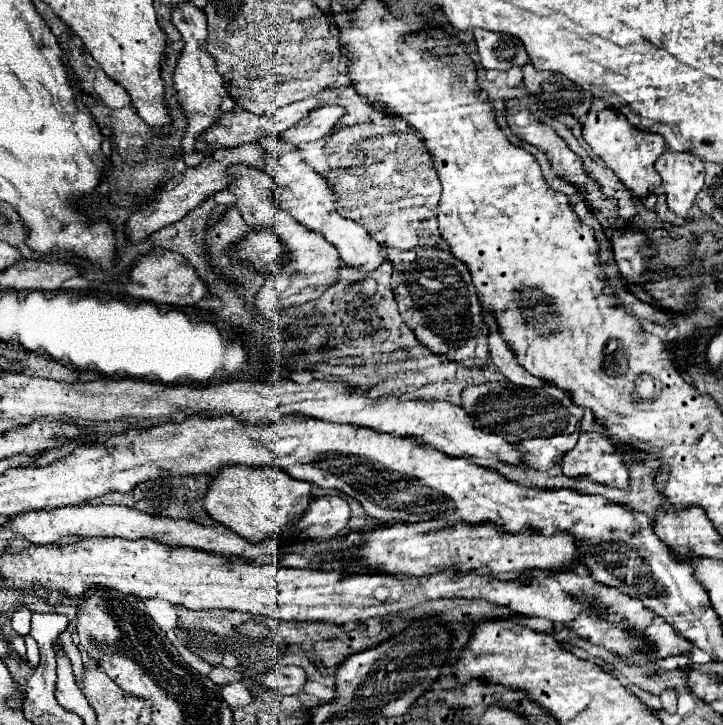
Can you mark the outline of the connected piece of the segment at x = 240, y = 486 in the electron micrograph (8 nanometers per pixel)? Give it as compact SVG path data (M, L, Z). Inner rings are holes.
M227 466L221 468L211 480L203 506L215 522L225 524L245 540L261 542L277 534L277 530L287 530L295 520L299 520L309 504L309 488L311 484L295 480L275 466Z

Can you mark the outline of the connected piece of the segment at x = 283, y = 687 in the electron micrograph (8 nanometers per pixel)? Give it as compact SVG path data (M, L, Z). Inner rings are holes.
M279 666L269 674L259 676L257 682L279 694L299 694L307 682L307 676L299 666Z

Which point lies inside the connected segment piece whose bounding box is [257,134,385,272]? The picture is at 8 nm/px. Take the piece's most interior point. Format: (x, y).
(302, 192)

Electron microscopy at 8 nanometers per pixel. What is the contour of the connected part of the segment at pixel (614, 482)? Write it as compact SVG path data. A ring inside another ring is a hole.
M583 434L577 446L563 456L561 468L569 478L585 478L595 484L629 490L629 472L623 456L603 434Z

